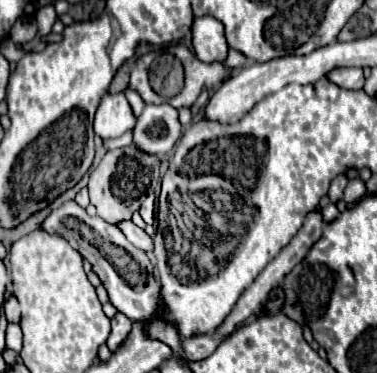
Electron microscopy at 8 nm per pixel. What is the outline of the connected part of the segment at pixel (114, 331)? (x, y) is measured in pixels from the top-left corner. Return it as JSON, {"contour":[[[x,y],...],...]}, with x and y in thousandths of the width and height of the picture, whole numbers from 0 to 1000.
{"contour":[[[310,839],[300,855],[294,855],[294,898],[284,909],[284,930],[294,936],[294,946],[305,946],[321,920],[337,909],[337,898],[347,893],[347,866],[342,855],[332,855],[332,845]]]}

